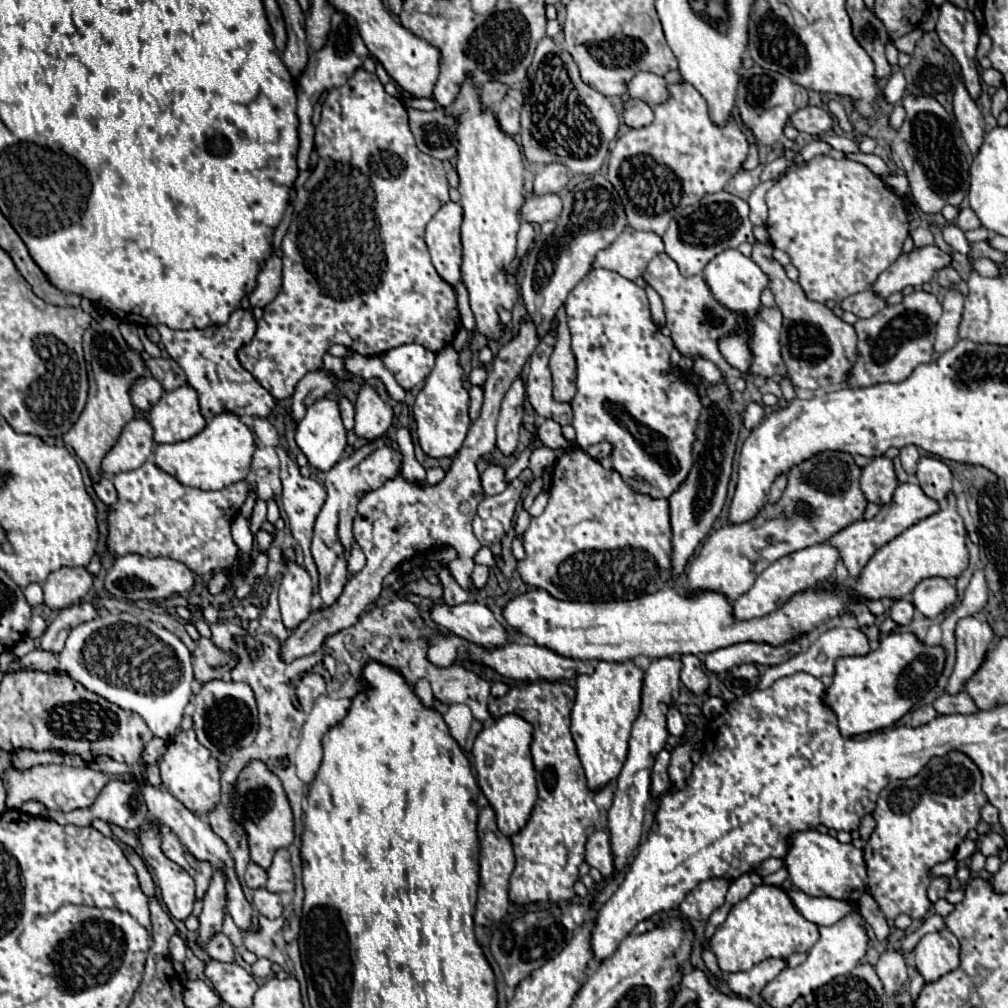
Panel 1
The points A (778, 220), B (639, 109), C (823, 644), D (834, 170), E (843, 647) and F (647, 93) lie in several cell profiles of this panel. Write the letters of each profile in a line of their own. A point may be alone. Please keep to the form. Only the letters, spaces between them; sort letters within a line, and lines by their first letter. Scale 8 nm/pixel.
A D
B
C E
F

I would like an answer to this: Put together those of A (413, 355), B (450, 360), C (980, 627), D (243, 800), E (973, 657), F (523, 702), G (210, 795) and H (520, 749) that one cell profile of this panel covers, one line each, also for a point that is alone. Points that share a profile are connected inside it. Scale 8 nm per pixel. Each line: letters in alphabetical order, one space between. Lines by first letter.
A
B
C E
D
F
G
H

